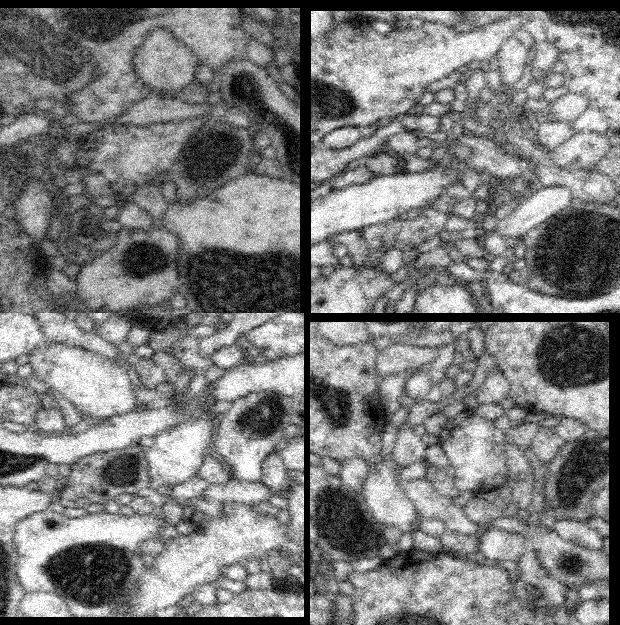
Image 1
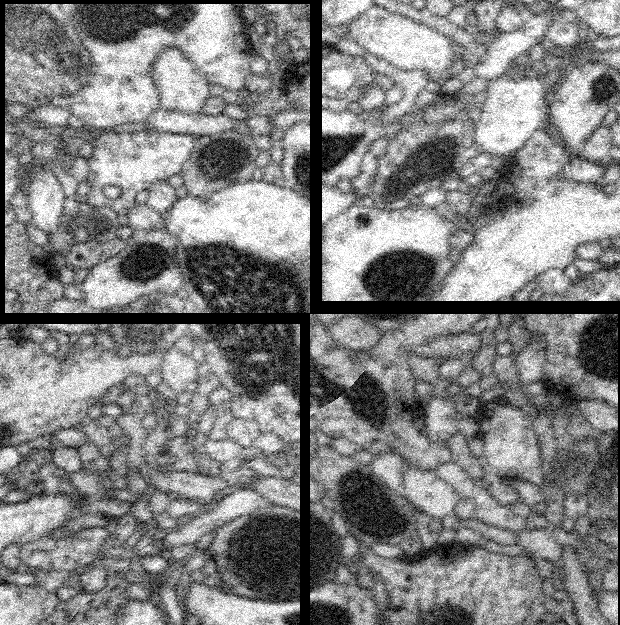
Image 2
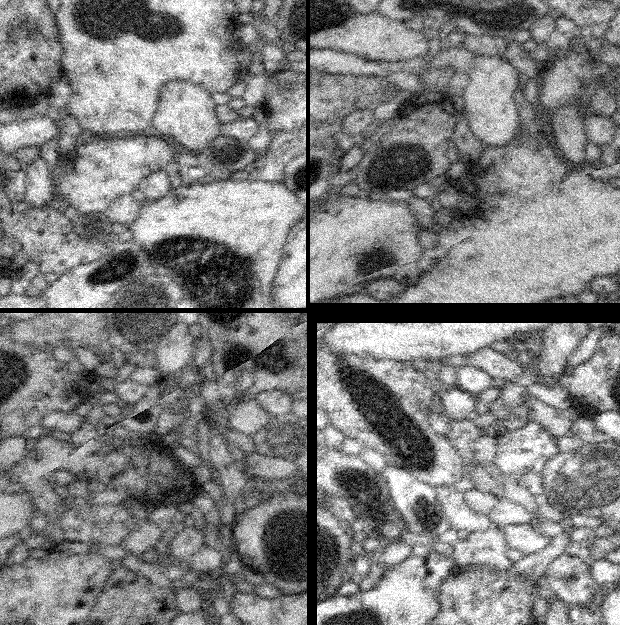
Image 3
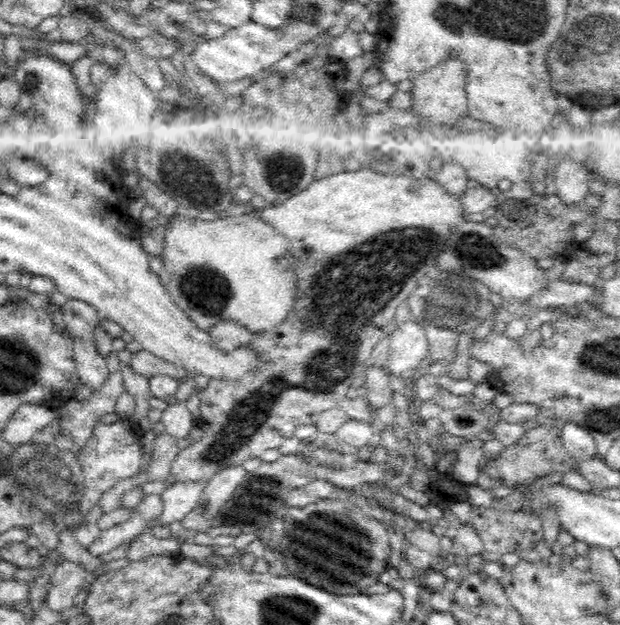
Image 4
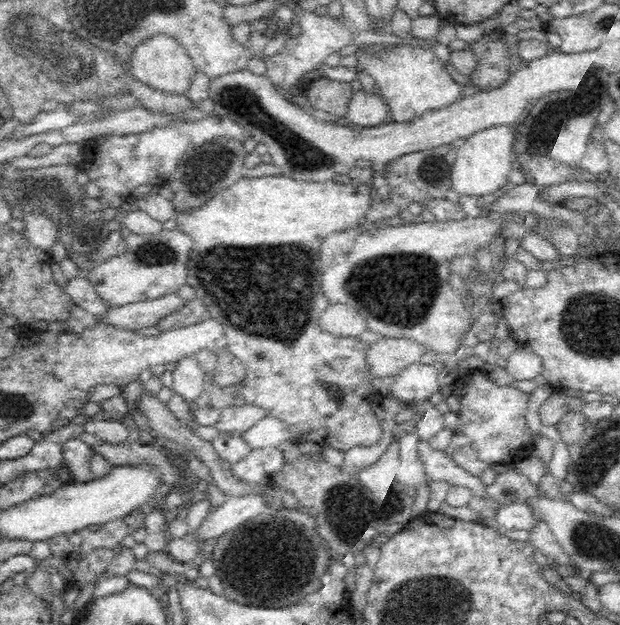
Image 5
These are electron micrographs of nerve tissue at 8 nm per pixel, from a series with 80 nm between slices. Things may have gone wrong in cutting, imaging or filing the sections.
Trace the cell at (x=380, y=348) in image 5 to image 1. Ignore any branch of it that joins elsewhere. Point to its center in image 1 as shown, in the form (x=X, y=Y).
(x=397, y=358)

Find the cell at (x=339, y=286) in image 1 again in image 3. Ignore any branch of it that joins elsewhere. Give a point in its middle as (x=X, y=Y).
(x=27, y=611)

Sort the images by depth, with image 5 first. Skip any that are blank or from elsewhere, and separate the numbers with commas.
5, 1, 2, 4, 3

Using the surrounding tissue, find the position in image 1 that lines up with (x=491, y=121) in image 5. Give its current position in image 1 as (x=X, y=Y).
(x=179, y=422)

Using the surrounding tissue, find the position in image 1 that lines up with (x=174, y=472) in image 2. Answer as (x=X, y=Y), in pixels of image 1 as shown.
(x=510, y=157)

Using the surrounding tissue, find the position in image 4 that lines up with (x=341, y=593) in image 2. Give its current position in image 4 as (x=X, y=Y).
(x=279, y=580)

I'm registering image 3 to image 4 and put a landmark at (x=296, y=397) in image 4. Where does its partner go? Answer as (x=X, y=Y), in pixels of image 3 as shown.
(x=302, y=368)

